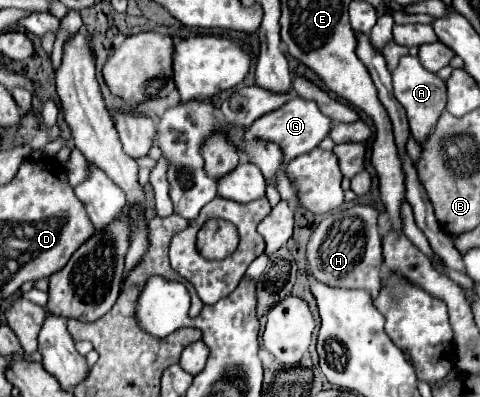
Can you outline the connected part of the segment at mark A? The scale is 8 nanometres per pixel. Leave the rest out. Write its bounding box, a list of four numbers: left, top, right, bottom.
[392,56,446,144]

